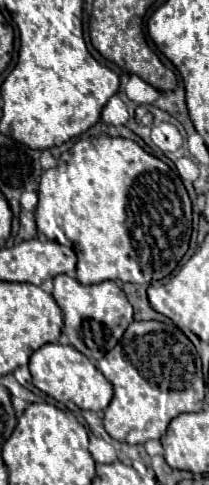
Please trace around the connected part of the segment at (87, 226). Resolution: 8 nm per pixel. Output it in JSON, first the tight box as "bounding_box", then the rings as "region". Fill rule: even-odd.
{"bounding_box":[35,136,191,284],"region":[[[91,136],[91,138],[81,138],[77,140],[67,152],[63,152],[57,160],[57,166],[49,168],[43,172],[41,182],[39,182],[39,204],[35,210],[35,222],[37,222],[37,230],[41,234],[47,236],[47,240],[57,240],[61,245],[72,248],[77,254],[77,270],[75,276],[81,284],[99,284],[103,280],[121,280],[121,282],[130,282],[133,284],[151,284],[155,280],[163,280],[167,278],[177,264],[181,262],[181,258],[187,252],[189,246],[189,236],[191,236],[191,200],[187,196],[187,190],[179,178],[177,172],[173,172],[165,162],[161,162],[159,158],[147,154],[137,142],[127,140],[127,138],[113,138],[113,136]]]}

